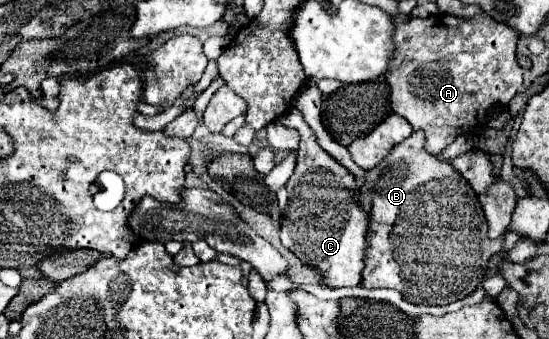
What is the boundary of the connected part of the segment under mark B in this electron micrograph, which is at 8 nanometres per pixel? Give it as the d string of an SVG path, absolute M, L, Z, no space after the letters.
M308 83L298 93L296 107L314 129L320 147L370 187L372 209L366 233L368 247L364 255L362 287L396 289L408 301L430 301L430 305L446 305L470 295L482 283L488 261L502 249L502 241L488 239L486 217L472 187L448 161L424 151L422 131L398 143L378 167L362 171L352 161L348 149L336 143L324 129L320 119L322 93L314 83Z

